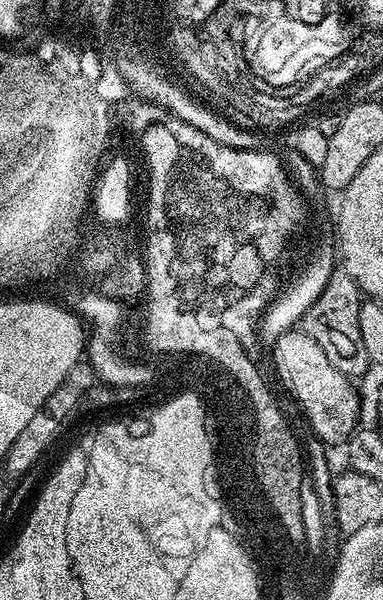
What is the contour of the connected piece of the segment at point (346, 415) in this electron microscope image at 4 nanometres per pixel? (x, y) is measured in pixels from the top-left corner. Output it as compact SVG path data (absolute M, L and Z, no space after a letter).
M292 330L283 334L272 353L277 368L276 379L289 391L290 398L301 407L306 422L313 427L312 435L326 446L348 445L354 432L359 428L357 419L361 416L361 400L357 397L356 390L353 389L354 381L339 370L335 370L335 366L331 366L331 361L327 359L327 354L323 354L319 342L315 342L315 338L311 338L303 330Z

